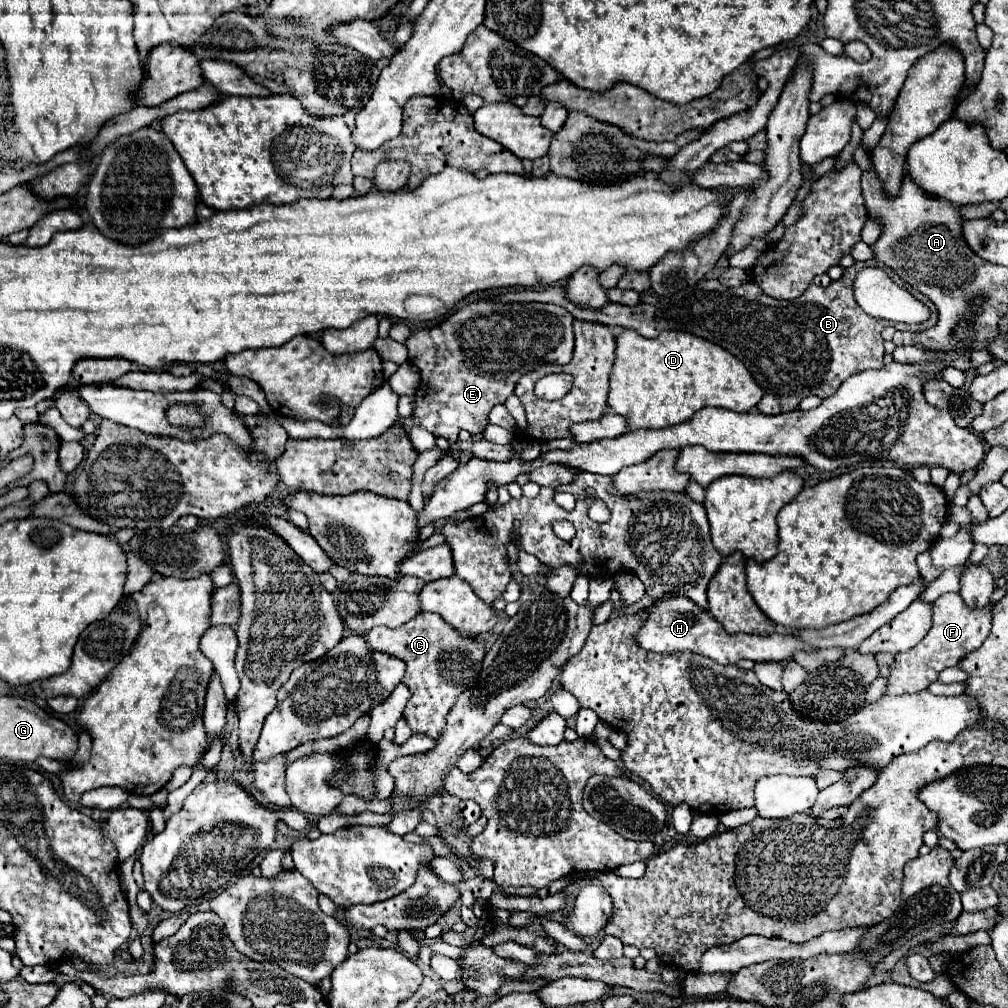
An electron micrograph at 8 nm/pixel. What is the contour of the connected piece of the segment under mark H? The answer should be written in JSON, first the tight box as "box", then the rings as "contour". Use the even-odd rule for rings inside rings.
{"box":[636,594,814,664],"contour":[[[668,594],[662,600],[654,600],[650,608],[646,608],[646,618],[642,628],[636,632],[636,642],[644,650],[660,652],[660,654],[672,654],[690,650],[702,656],[712,658],[718,664],[736,664],[742,658],[754,660],[754,662],[782,662],[786,658],[792,658],[798,650],[812,652],[814,648],[808,648],[800,638],[788,636],[788,634],[770,634],[770,636],[754,636],[754,634],[726,634],[720,622],[714,620],[708,612],[704,612],[698,604],[694,604],[684,594]]]}

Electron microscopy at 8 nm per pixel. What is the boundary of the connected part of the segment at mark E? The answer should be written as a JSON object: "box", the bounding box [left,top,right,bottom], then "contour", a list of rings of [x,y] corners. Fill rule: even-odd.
{"box":[406,300,574,442],"contour":[[[478,300],[458,308],[442,324],[414,332],[406,340],[406,348],[410,352],[408,362],[418,368],[421,380],[414,396],[414,412],[410,422],[450,442],[458,440],[460,428],[468,430],[470,434],[484,432],[488,426],[490,410],[496,404],[502,404],[514,392],[520,376],[536,370],[546,362],[568,364],[574,350],[572,322],[572,314],[554,304],[498,304],[492,300]]]}

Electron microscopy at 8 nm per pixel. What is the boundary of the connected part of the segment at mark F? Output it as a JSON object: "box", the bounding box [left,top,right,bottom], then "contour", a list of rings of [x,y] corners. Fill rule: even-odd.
{"box":[888,592,1004,694],"contour":[[[948,592],[942,594],[934,604],[932,604],[932,628],[928,634],[910,650],[896,654],[896,662],[892,664],[890,676],[888,676],[888,694],[910,694],[910,692],[920,692],[924,690],[930,682],[938,678],[938,672],[956,666],[958,660],[968,654],[970,650],[976,650],[982,646],[984,638],[990,632],[990,622],[992,622],[992,608],[998,600],[1004,598],[1004,592],[994,592],[990,596],[988,606],[984,608],[970,608],[964,604],[958,592]]]}

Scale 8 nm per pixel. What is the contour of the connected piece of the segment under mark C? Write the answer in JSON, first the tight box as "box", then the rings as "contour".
{"box":[366,612,484,738],"contour":[[[428,612],[416,614],[416,618],[408,620],[400,628],[376,626],[366,634],[366,638],[372,650],[384,650],[406,662],[408,680],[404,680],[404,684],[412,690],[412,698],[404,710],[406,722],[414,734],[438,738],[444,730],[446,716],[456,702],[456,696],[464,692],[464,688],[472,686],[480,674],[478,664],[482,664],[484,658],[484,644],[476,638],[460,636],[456,630],[448,628],[440,616]]]}

